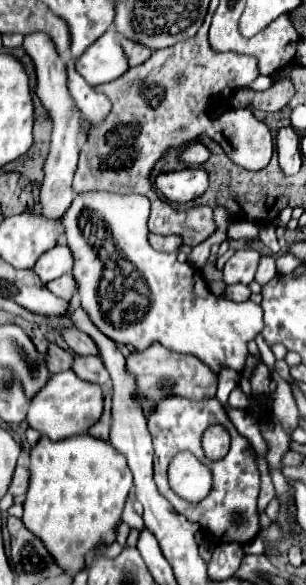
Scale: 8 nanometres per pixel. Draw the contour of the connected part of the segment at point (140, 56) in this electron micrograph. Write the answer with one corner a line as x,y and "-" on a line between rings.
120,39
120,43
122,43
122,47
124,47
124,51
128,53
128,59
130,59
130,67
136,67
136,65
140,65
140,63
144,63
150,55
152,55
152,51
148,51
148,47
140,47
140,43
132,43
130,39

